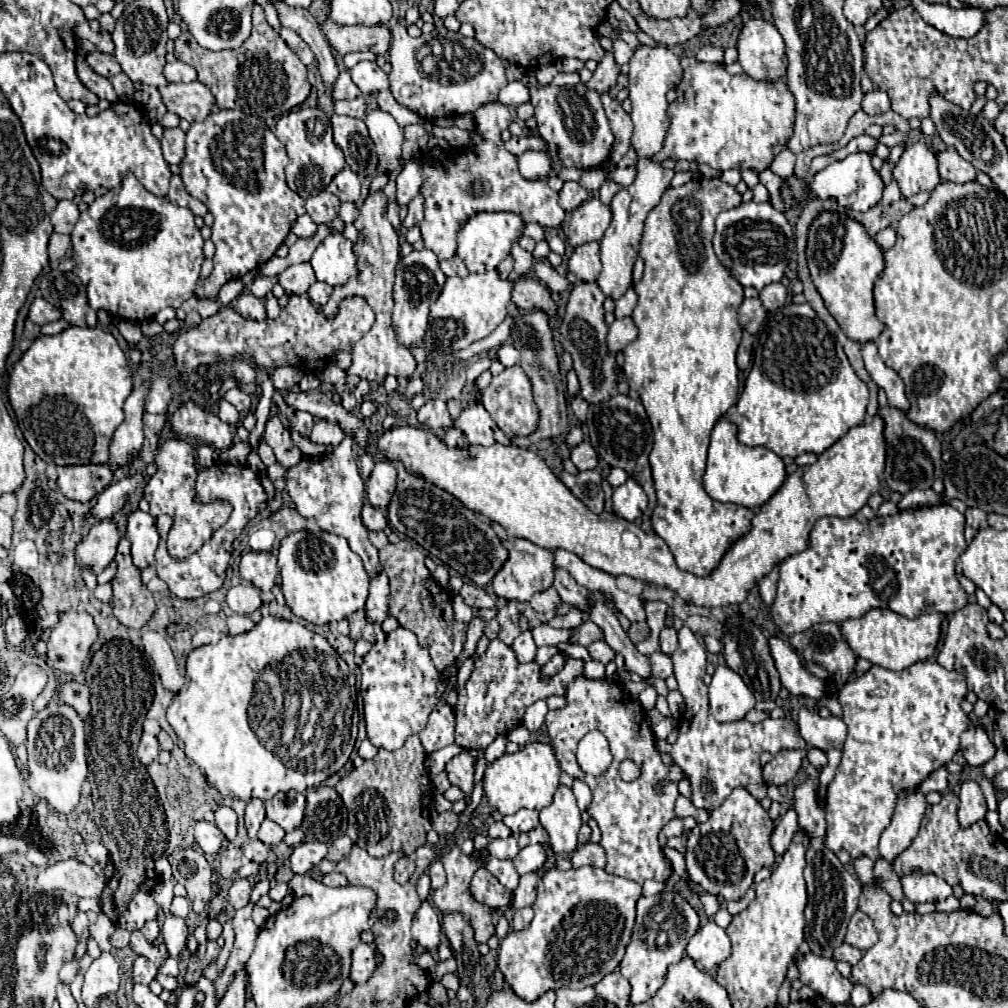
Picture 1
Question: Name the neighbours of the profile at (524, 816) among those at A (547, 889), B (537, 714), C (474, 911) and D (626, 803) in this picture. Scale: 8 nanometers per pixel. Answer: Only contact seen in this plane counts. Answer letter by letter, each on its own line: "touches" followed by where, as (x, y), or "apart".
A: apart
B: apart
C: apart
D: apart

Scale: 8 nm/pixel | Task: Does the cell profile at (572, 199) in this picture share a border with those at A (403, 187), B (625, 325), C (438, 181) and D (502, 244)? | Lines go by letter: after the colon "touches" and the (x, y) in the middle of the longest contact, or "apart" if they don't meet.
A: apart
B: apart
C: touches (561, 206)
D: apart

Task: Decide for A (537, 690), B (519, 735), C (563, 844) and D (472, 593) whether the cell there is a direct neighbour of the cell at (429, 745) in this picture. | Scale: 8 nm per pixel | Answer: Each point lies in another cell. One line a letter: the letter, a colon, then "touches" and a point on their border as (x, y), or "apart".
A: touches (455, 724)
B: apart
C: apart
D: apart

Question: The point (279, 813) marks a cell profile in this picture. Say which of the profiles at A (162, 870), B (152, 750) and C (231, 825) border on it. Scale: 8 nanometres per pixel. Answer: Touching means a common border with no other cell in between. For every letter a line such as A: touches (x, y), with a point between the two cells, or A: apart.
A: apart
B: apart
C: apart

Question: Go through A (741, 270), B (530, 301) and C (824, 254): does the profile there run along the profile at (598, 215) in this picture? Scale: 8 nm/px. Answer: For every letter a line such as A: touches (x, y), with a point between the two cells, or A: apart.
A: apart
B: apart
C: apart

